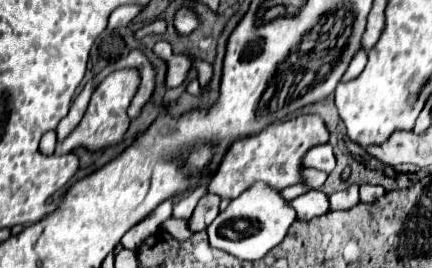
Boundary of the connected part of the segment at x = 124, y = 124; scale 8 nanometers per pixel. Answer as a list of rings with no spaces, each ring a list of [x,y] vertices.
[[[119,69],[113,71],[111,75],[107,75],[101,85],[95,89],[89,107],[81,119],[81,123],[77,125],[77,129],[73,129],[73,133],[69,135],[69,139],[61,141],[59,145],[65,145],[61,149],[75,149],[75,147],[87,147],[91,151],[101,149],[101,147],[109,147],[115,145],[119,141],[123,141],[123,133],[129,127],[129,117],[127,117],[127,107],[131,103],[135,93],[131,93],[131,69]]]

